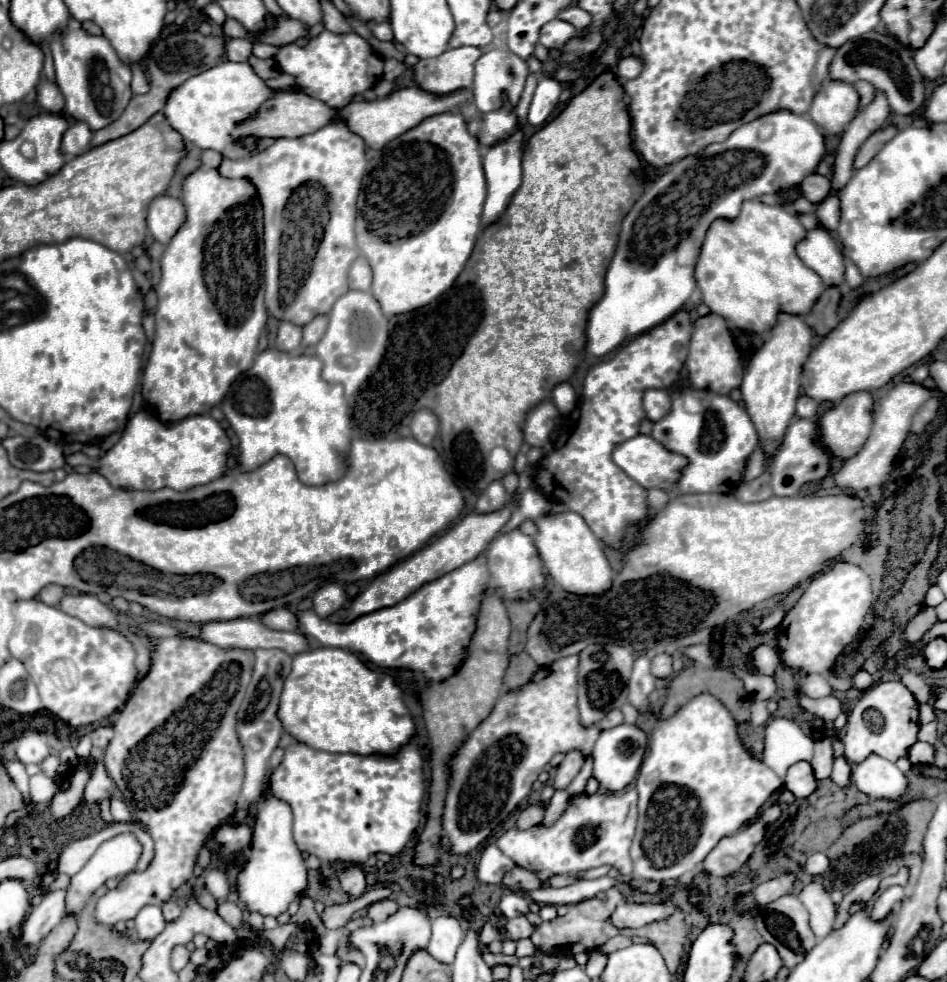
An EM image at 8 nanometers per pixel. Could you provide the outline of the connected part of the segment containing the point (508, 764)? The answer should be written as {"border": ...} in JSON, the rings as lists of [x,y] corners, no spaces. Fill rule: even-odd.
{"border":[[[577,656],[561,658],[543,670],[539,668],[531,682],[525,686],[507,690],[499,702],[495,704],[491,716],[479,724],[475,732],[463,742],[455,758],[451,760],[451,782],[445,798],[445,812],[443,812],[443,832],[451,840],[451,850],[455,854],[467,854],[477,848],[491,830],[503,822],[523,798],[529,796],[533,780],[541,774],[541,770],[549,764],[549,760],[557,752],[571,752],[579,750],[583,756],[589,756],[593,750],[593,742],[599,734],[599,728],[585,728],[579,722],[579,708],[577,708]]]}

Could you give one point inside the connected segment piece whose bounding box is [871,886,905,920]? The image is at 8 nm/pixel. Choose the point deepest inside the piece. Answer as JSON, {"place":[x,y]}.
{"place":[892,897]}

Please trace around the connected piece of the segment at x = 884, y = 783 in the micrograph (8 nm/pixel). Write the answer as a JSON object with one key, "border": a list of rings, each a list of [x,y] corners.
{"border":[[[869,756],[863,764],[855,764],[851,778],[871,800],[897,800],[907,792],[907,776],[881,756]]]}

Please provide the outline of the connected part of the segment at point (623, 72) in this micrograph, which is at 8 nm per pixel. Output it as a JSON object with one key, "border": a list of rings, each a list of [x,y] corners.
{"border":[[[635,56],[621,58],[619,64],[617,64],[617,74],[619,74],[623,80],[631,80],[631,78],[639,76],[641,70],[643,70],[643,66],[641,66],[641,62],[639,62]]]}

